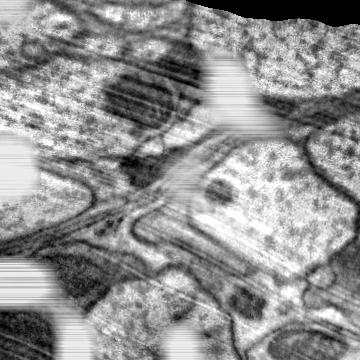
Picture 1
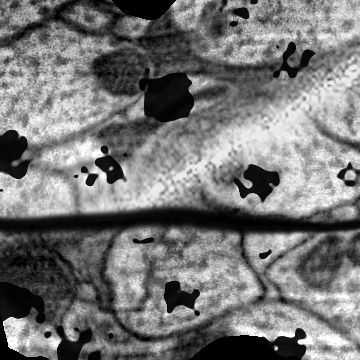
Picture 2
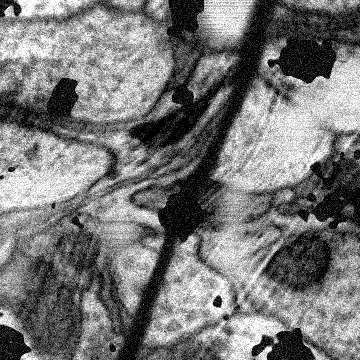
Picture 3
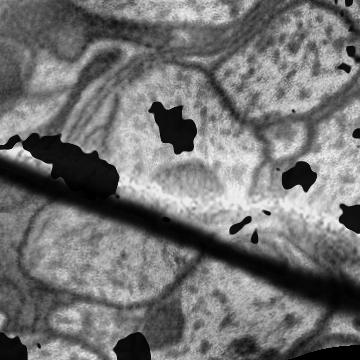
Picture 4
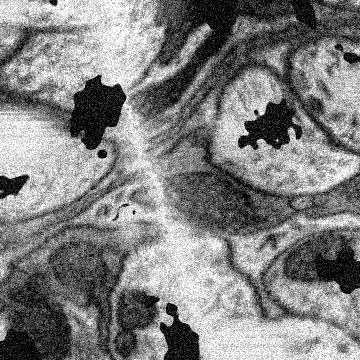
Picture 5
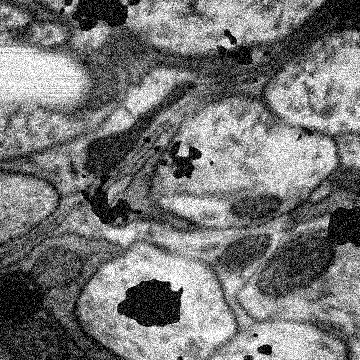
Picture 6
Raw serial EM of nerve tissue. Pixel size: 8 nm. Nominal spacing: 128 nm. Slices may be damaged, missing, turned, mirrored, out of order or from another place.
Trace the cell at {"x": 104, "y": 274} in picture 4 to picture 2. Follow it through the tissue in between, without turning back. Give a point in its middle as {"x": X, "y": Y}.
{"x": 178, "y": 272}

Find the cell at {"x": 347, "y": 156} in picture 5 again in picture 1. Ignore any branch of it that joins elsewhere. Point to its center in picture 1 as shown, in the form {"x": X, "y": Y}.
{"x": 262, "y": 200}

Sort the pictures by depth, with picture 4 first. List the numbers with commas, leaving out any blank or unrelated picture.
4, 6, 1, 2, 3, 5

